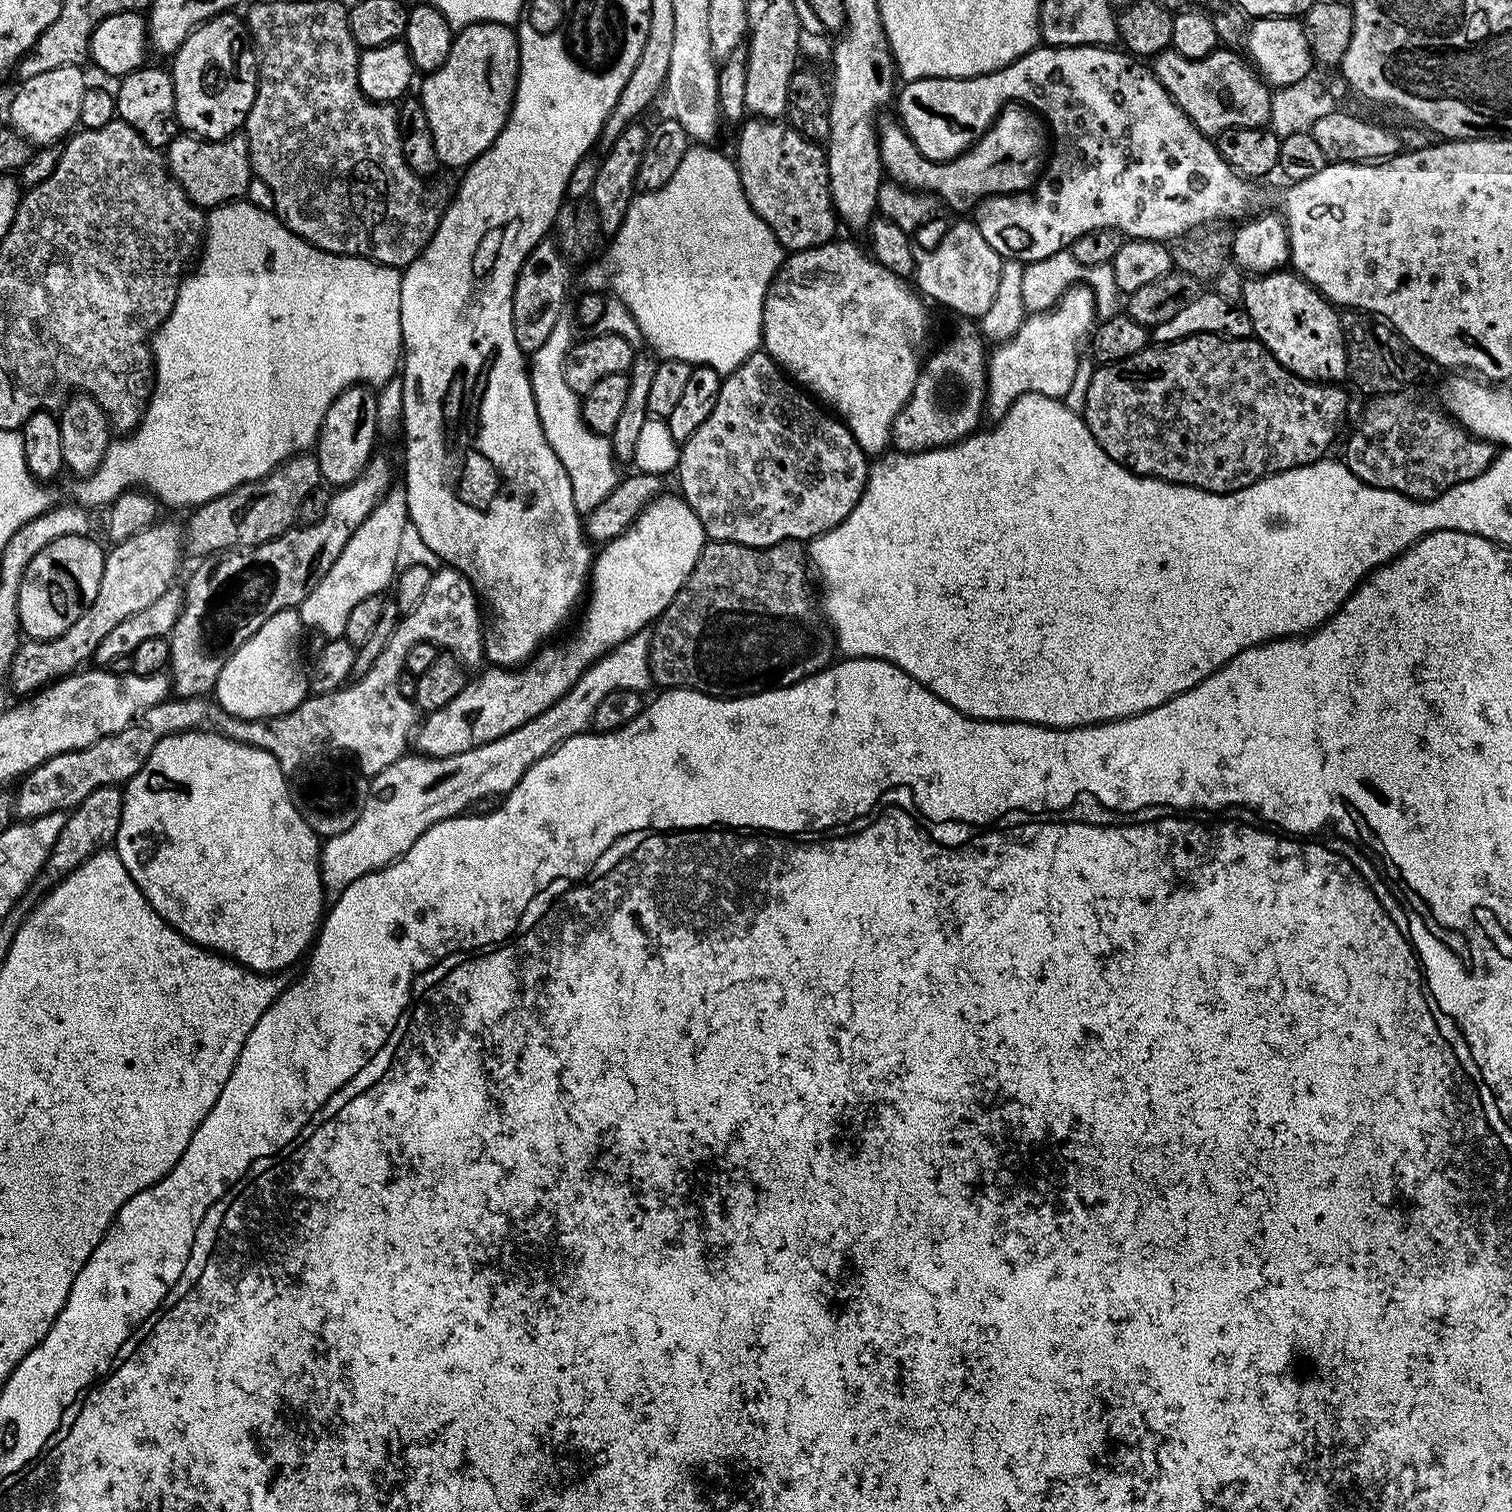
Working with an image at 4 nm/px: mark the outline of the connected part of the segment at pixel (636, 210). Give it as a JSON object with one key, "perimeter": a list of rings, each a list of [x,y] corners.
{"perimeter":[[[712,146],[689,147],[686,158],[682,158],[674,178],[670,178],[670,182],[666,182],[662,190],[641,192],[633,196],[630,210],[626,210],[626,218],[619,232],[615,233],[611,240],[612,245],[609,246],[608,253],[585,274],[584,280],[588,283],[587,287],[592,290],[609,288],[628,307],[637,330],[644,335],[645,342],[649,344],[645,345],[657,357],[666,360],[684,360],[693,366],[708,364],[715,372],[727,374],[742,366],[742,362],[746,362],[746,358],[750,358],[761,347],[764,338],[764,299],[768,293],[768,284],[776,276],[776,269],[785,259],[786,252],[776,241],[770,226],[766,226],[766,222],[762,222],[762,218],[754,214],[740,185],[740,173],[736,171],[735,163],[729,157],[727,160],[722,153],[715,152]]]}

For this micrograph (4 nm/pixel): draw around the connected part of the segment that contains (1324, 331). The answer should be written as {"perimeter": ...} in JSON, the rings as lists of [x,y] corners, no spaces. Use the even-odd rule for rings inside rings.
{"perimeter":[[[1281,270],[1245,279],[1242,307],[1250,314],[1252,336],[1274,354],[1287,372],[1322,384],[1334,384],[1348,376],[1341,313],[1295,271]]]}

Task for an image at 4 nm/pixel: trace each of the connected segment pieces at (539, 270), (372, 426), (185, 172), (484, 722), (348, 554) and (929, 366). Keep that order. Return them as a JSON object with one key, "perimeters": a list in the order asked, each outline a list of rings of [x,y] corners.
{"perimeters":[[[[548,238],[541,240],[520,267],[512,295],[512,321],[514,338],[525,354],[536,352],[538,346],[550,338],[550,330],[554,330],[558,318],[566,311],[567,304],[564,303],[568,300],[568,271],[568,261],[560,253],[559,247]]],[[[368,386],[346,388],[330,402],[330,410],[322,418],[320,433],[316,435],[314,455],[321,481],[325,485],[353,484],[364,473],[373,455],[378,429],[376,426],[376,392]]],[[[177,134],[167,146],[166,167],[188,195],[188,201],[201,210],[239,201],[248,183],[254,180],[248,142],[240,134],[233,134],[226,140],[205,140],[191,134]]],[[[661,494],[648,503],[630,528],[618,538],[609,540],[595,553],[590,573],[590,591],[586,596],[588,609],[585,610],[576,633],[569,638],[568,644],[562,645],[561,648],[541,647],[523,666],[485,667],[479,673],[481,676],[473,684],[472,681],[465,683],[463,690],[454,698],[450,698],[450,702],[446,702],[442,710],[429,712],[419,721],[414,733],[414,748],[417,753],[446,758],[450,754],[474,750],[486,742],[494,742],[494,738],[502,738],[510,734],[510,730],[518,730],[518,726],[530,722],[530,718],[538,718],[538,714],[554,706],[558,698],[565,696],[576,685],[580,675],[590,665],[601,660],[609,650],[617,648],[619,644],[626,642],[626,638],[630,638],[636,632],[645,631],[649,625],[659,620],[678,594],[678,590],[682,590],[682,586],[690,578],[690,570],[694,570],[698,554],[706,543],[702,522],[698,522],[694,510],[690,510],[690,506],[679,495],[668,495]]],[[[393,486],[388,493],[374,506],[374,510],[354,530],[352,537],[338,554],[334,566],[326,570],[326,574],[316,583],[316,588],[306,594],[304,601],[298,606],[301,625],[305,629],[313,628],[321,632],[321,637],[333,640],[344,634],[346,617],[350,610],[362,602],[362,598],[379,596],[384,587],[393,583],[398,572],[396,559],[400,556],[400,547],[404,544],[404,531],[409,531],[408,503],[404,497],[404,489]]],[[[973,332],[950,337],[932,357],[929,355],[923,361],[916,389],[892,424],[890,440],[899,451],[929,452],[932,448],[959,444],[981,427],[980,412],[982,416],[988,395],[989,353],[986,348],[984,352],[985,341]]]]}

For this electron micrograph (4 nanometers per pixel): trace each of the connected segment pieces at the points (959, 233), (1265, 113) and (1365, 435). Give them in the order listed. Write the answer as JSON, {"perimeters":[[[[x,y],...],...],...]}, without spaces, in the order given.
{"perimeters":[[[[968,222],[954,225],[929,252],[917,251],[914,284],[929,301],[937,300],[942,307],[960,316],[978,318],[986,314],[994,302],[998,274],[1002,274],[1002,258],[994,246],[982,238],[975,223]]],[[[1219,48],[1206,58],[1183,58],[1177,51],[1162,51],[1150,62],[1152,72],[1162,82],[1162,86],[1174,98],[1178,107],[1209,138],[1220,135],[1224,129],[1234,126],[1246,126],[1247,129],[1263,128],[1269,125],[1271,116],[1272,92],[1259,75],[1247,64],[1247,61],[1230,48]]],[[[1407,395],[1377,396],[1344,448],[1343,463],[1372,488],[1385,488],[1411,500],[1433,500],[1458,482],[1478,478],[1490,466],[1497,445],[1479,440],[1447,412],[1428,404],[1411,404]]]]}

